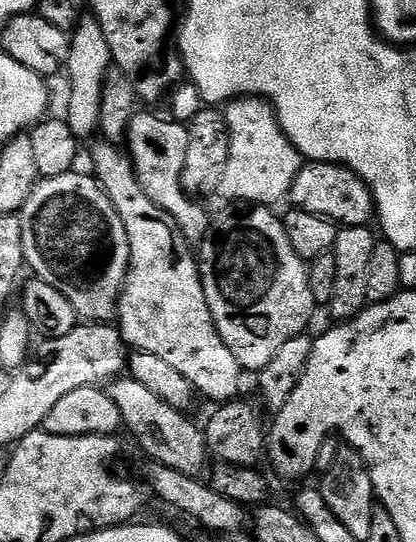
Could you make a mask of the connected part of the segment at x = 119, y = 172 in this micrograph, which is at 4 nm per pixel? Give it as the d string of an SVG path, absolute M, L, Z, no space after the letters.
M96 141L91 149L91 165L95 168L93 176L103 189L103 194L113 203L121 223L125 223L125 235L129 235L129 267L119 296L117 314L119 334L132 350L149 351L149 355L158 355L162 361L170 363L179 374L189 379L189 383L193 383L200 398L208 397L214 403L236 400L240 396L239 384L245 377L245 371L239 366L237 359L233 359L233 351L225 347L213 323L213 315L209 311L203 280L199 274L199 263L192 246L184 239L173 218L161 211L161 207L157 207L145 195L145 191L141 191L130 156L110 141Z

